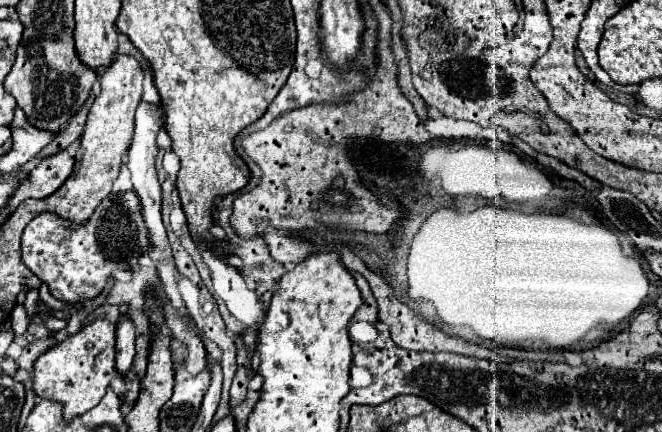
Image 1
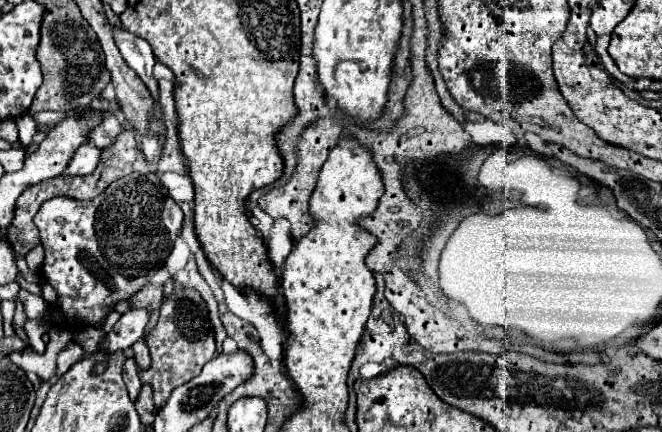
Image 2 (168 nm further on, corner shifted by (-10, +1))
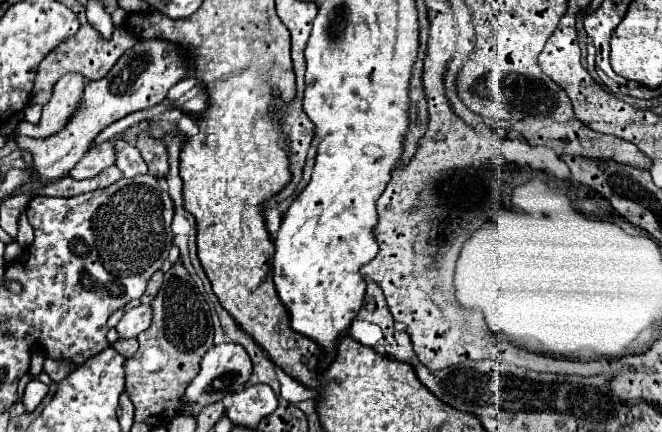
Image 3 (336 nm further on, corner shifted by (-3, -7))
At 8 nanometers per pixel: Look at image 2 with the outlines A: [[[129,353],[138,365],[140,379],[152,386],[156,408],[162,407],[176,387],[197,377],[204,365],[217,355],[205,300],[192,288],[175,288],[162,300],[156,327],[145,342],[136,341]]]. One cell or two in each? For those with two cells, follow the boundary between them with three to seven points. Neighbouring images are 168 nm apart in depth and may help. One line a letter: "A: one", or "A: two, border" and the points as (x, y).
A: two, border (145, 342), (149, 352), (150, 363), (147, 369), (140, 371)

